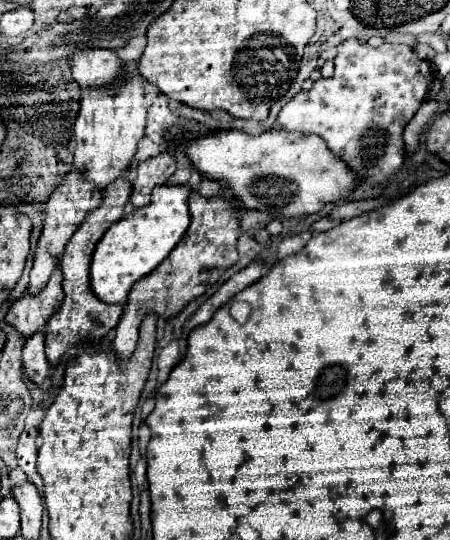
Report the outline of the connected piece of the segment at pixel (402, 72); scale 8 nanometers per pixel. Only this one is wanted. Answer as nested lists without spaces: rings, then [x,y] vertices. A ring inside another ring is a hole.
[[[350,38],[338,46],[336,54],[336,70],[332,78],[320,78],[314,82],[310,90],[300,90],[278,114],[278,124],[288,132],[300,134],[318,134],[326,140],[330,152],[346,162],[350,172],[360,182],[376,182],[382,184],[396,176],[404,162],[404,140],[402,130],[416,114],[416,110],[424,104],[430,84],[434,82],[434,72],[430,62],[420,60],[416,52],[406,44],[385,43],[378,48],[370,44],[360,46],[356,38]]]

